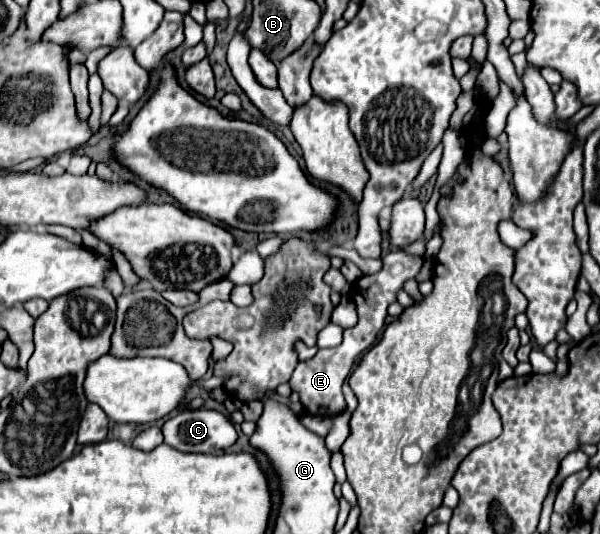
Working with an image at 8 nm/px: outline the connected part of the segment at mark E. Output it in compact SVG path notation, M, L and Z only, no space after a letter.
M391 252L383 258L383 270L373 274L373 276L363 276L355 282L353 286L353 298L357 304L357 312L359 312L359 322L353 328L345 330L343 342L335 348L325 348L319 350L311 360L299 364L291 376L291 388L299 390L301 394L301 404L305 406L305 410L309 414L317 414L317 416L335 416L339 412L345 410L345 398L341 392L341 386L345 382L345 378L351 374L357 358L367 352L375 340L377 334L381 332L381 328L385 326L385 316L387 316L387 306L391 302L395 302L397 292L403 288L403 284L411 278L415 278L419 274L423 266L423 258L421 256L411 256L407 252Z

